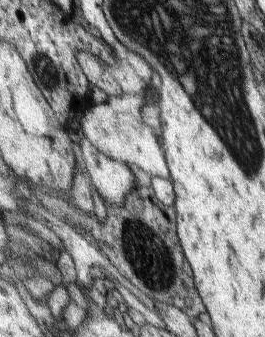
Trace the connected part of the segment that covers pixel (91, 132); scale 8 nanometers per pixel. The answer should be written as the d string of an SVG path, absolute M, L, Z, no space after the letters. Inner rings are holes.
M122 93L112 96L106 104L91 106L82 115L76 129L101 152L111 159L126 163L128 166L139 166L150 177L170 177L164 151L161 147L160 136L157 135L144 121L141 109L144 107L144 95L129 95Z

